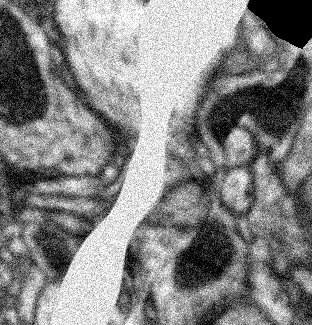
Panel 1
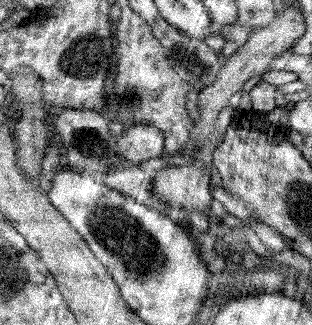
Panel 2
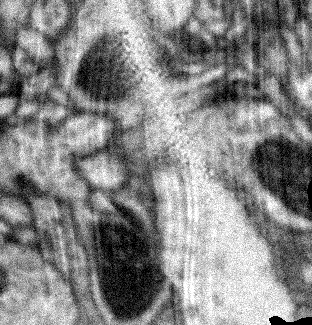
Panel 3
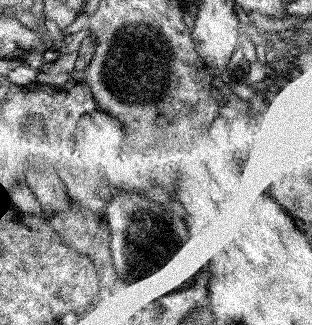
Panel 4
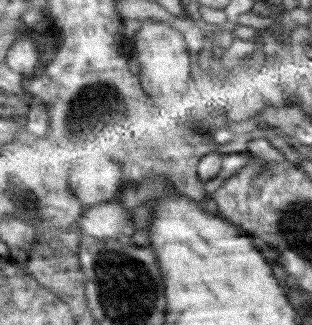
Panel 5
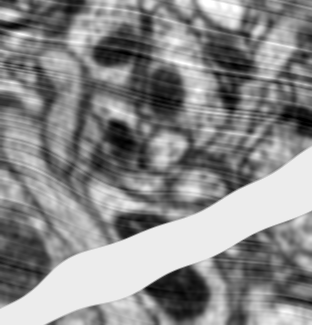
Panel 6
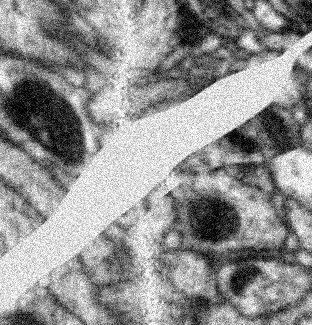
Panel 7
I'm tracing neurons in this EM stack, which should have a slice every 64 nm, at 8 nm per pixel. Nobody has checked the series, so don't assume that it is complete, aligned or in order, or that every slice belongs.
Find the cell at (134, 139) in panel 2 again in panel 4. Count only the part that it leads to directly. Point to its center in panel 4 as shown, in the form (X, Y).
(101, 138)

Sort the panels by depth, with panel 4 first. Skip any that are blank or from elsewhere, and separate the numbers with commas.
4, 5, 3, 1, 7, 6, 2

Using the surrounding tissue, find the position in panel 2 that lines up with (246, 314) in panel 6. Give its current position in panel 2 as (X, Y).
(218, 298)

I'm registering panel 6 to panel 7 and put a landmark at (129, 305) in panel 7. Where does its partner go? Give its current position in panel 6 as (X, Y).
(47, 150)

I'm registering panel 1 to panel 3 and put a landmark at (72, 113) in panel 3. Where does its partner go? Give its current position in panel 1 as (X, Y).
(245, 217)

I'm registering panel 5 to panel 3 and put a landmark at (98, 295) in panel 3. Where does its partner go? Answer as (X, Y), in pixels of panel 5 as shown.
(98, 305)

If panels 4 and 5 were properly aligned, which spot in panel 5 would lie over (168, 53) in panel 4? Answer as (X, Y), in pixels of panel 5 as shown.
(121, 106)

